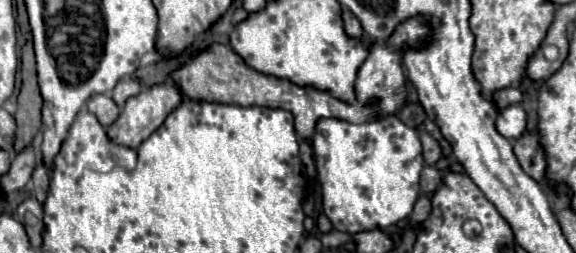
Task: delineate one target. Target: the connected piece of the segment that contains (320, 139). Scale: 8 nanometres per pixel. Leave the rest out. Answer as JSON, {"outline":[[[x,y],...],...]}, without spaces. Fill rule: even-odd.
{"outline":[[[388,115],[360,125],[322,119],[318,121],[312,147],[322,187],[322,207],[336,231],[358,233],[374,227],[384,229],[412,213],[420,195],[422,145],[418,133],[398,117]]]}

